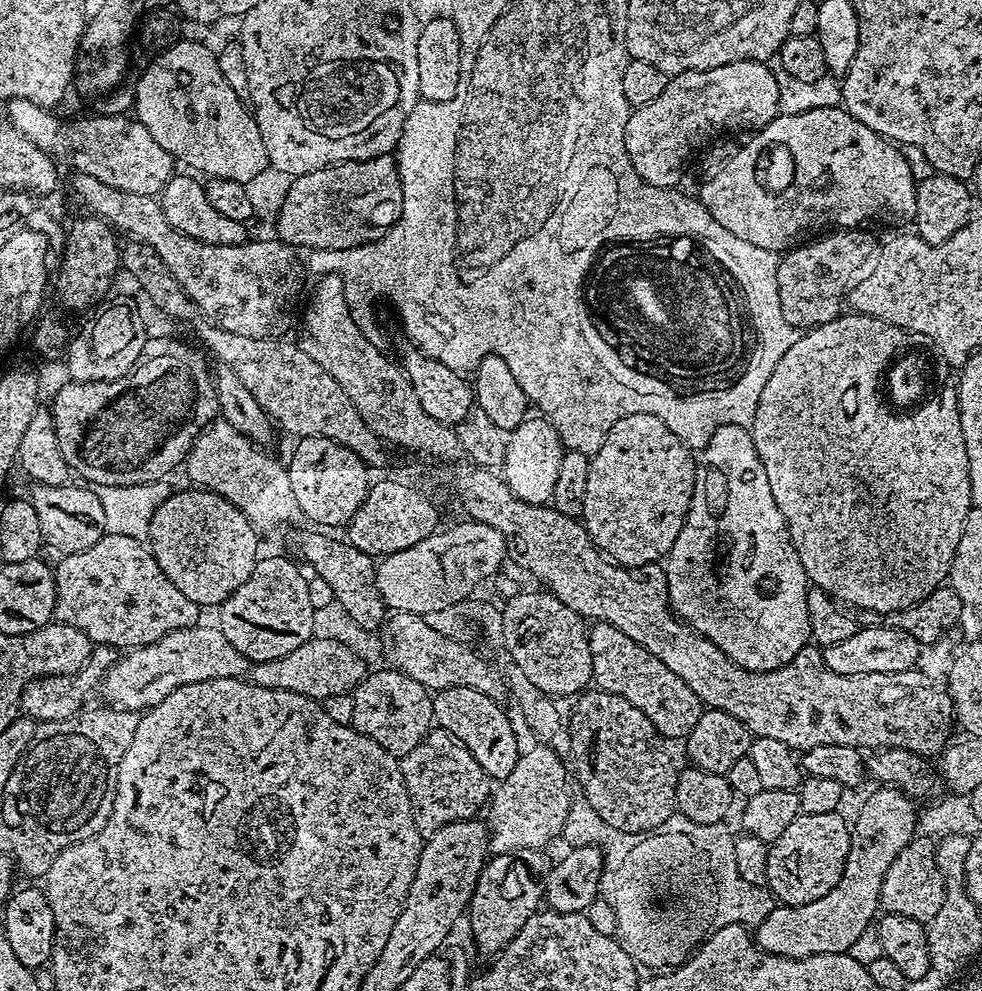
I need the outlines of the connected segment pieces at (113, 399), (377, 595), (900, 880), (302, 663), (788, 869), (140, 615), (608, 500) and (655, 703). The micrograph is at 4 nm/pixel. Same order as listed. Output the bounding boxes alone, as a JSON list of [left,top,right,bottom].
[[50,336,220,486],[300,536,386,629],[880,838,946,925],[251,635,366,702],[766,811,852,908],[54,532,201,650],[579,414,698,568],[602,631,702,737]]

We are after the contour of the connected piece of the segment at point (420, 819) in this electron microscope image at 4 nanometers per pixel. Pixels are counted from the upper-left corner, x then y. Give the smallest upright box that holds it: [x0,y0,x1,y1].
[399,726,490,837]

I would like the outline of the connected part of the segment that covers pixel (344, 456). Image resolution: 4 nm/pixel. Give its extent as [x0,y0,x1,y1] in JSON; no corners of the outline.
[286,438,370,528]

